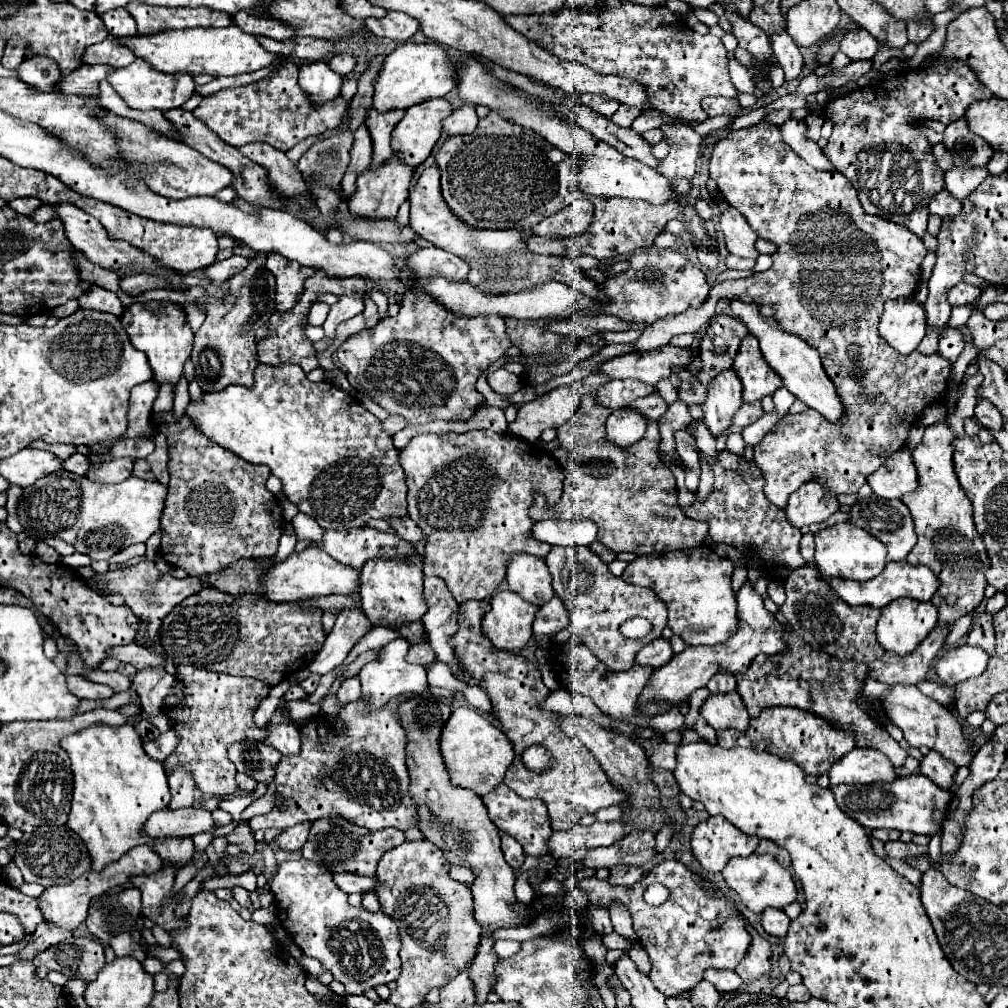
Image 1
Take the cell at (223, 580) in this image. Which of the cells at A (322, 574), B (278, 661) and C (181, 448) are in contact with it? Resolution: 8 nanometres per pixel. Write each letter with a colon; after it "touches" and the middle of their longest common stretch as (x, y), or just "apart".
A: touches (259, 582)
B: touches (232, 594)
C: touches (231, 564)

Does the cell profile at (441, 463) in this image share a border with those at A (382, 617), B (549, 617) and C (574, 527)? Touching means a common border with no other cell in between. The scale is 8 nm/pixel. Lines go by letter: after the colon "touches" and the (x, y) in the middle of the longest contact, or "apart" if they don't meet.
A: touches (422, 567)
B: apart
C: touches (536, 538)

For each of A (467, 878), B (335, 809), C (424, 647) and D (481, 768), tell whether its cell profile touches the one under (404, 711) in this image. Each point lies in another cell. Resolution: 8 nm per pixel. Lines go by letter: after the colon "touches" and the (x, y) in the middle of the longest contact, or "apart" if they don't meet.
A: touches (469, 870)
B: touches (408, 768)
C: apart
D: touches (445, 764)

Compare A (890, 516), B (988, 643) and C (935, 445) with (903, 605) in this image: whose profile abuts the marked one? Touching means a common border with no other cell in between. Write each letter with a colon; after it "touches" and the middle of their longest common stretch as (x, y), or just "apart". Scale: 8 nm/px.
A: apart
B: apart
C: touches (937, 611)

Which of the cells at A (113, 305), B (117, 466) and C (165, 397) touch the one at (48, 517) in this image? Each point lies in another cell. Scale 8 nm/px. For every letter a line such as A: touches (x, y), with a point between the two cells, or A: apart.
A: apart
B: touches (106, 483)
C: apart

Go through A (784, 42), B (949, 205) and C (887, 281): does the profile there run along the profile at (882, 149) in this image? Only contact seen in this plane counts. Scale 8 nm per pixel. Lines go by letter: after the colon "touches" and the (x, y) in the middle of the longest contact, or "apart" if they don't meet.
A: apart
B: touches (931, 198)
C: touches (873, 213)

